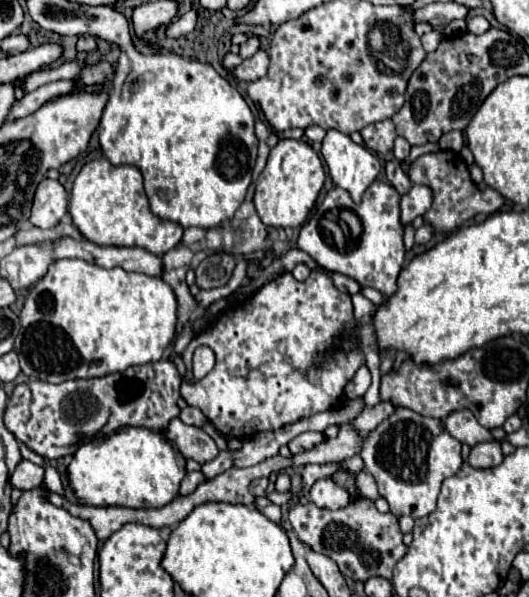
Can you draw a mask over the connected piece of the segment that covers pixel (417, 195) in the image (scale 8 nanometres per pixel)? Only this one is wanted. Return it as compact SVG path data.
M412 185L410 193L406 193L400 201L400 209L402 209L402 223L410 223L414 221L414 217L424 215L432 205L432 189L426 185Z

